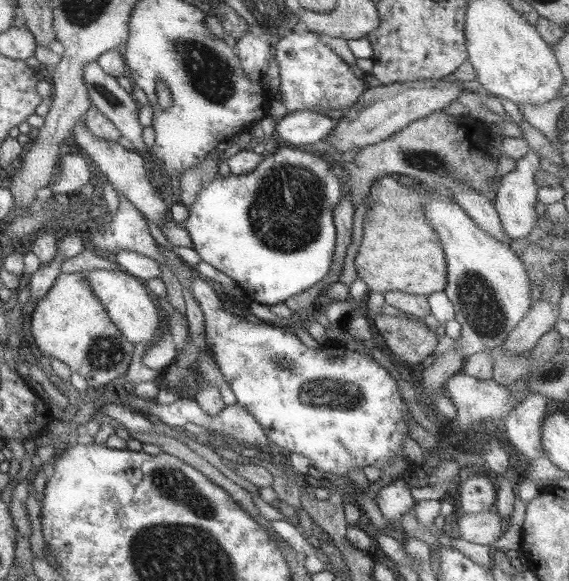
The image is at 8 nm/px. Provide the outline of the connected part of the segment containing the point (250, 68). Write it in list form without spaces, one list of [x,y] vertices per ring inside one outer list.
[[[252,28],[236,41],[234,49],[247,78],[252,83],[261,82],[269,67],[269,60],[274,57],[271,53],[271,39]]]

